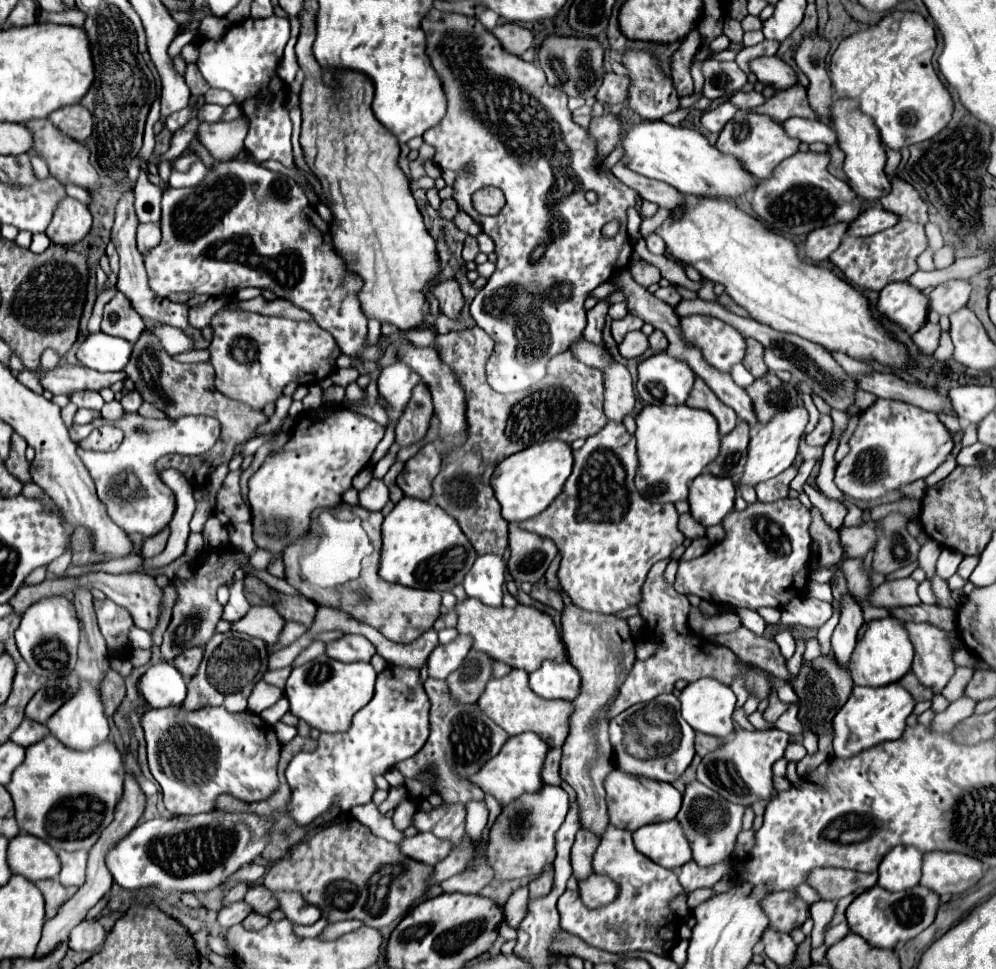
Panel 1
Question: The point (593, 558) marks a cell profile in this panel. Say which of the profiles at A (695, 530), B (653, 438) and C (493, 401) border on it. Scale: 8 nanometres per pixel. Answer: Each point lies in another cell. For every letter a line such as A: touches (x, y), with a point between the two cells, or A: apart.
A: touches (679, 528)
B: touches (636, 475)
C: touches (598, 431)

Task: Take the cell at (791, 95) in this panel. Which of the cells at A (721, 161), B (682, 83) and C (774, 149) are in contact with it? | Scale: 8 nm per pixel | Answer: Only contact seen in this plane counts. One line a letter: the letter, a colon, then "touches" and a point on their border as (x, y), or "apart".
A: apart
B: apart
C: touches (766, 116)

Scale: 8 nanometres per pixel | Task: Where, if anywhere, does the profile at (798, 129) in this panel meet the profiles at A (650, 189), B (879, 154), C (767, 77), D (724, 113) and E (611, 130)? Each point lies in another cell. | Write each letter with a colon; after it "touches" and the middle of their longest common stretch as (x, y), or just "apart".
A: apart
B: touches (835, 134)
C: apart
D: apart
E: apart

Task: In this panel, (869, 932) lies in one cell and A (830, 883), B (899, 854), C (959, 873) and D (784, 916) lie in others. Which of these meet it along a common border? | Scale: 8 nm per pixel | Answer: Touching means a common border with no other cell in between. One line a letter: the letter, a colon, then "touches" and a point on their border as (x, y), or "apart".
A: touches (866, 889)
B: touches (896, 891)
C: touches (929, 887)
D: apart

